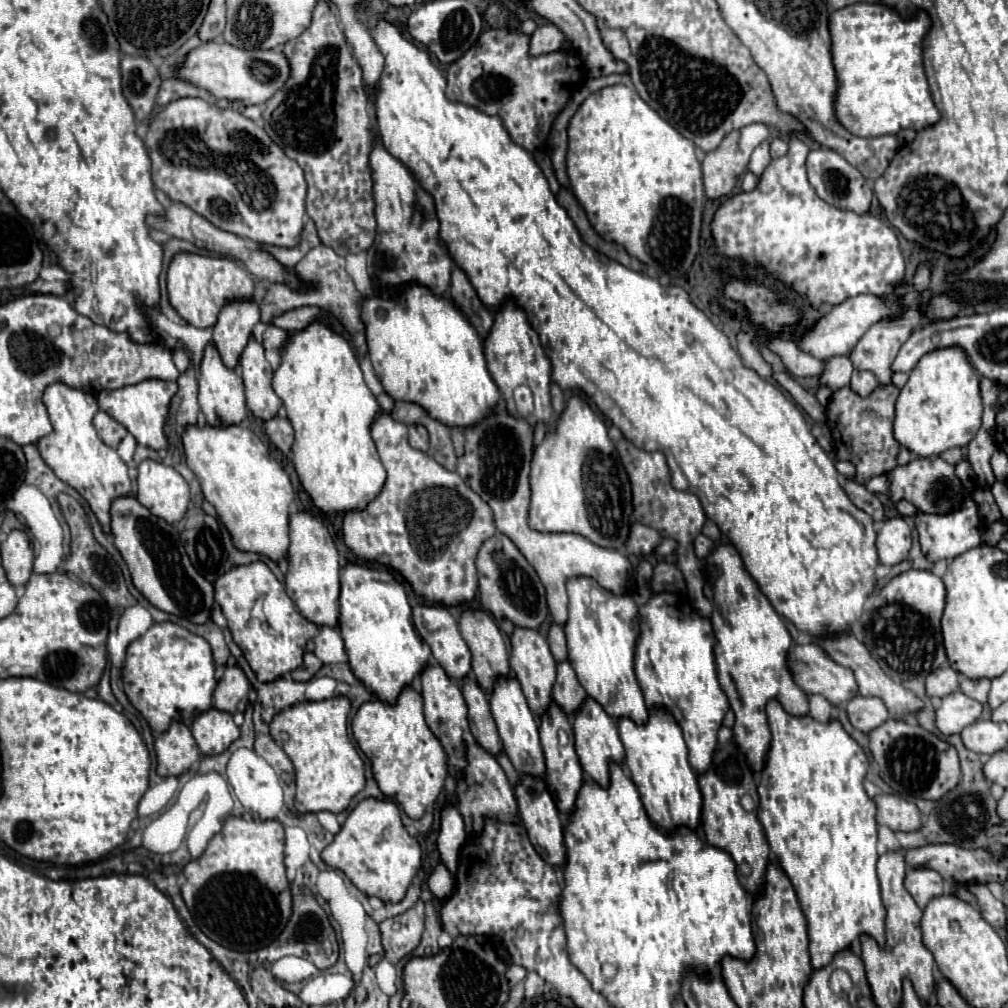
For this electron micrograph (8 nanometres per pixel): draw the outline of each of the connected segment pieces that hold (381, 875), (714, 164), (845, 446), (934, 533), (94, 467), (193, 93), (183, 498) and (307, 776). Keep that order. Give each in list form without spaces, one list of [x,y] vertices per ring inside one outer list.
[[[364,799],[352,809],[340,833],[322,851],[322,859],[332,869],[344,871],[360,891],[386,903],[402,901],[412,877],[422,869],[422,849],[404,829],[398,807],[380,799]]]
[[[752,123],[748,127],[742,127],[738,131],[732,131],[724,137],[724,141],[720,143],[718,149],[714,149],[712,153],[706,155],[706,159],[702,161],[702,171],[704,171],[704,187],[706,187],[706,195],[710,199],[728,195],[732,191],[732,187],[736,185],[736,179],[746,171],[748,161],[752,151],[758,147],[758,143],[762,143],[764,139],[770,137],[770,129],[762,123]]]
[[[892,383],[876,387],[870,397],[858,397],[850,387],[842,387],[832,393],[832,399],[826,407],[826,421],[834,439],[834,455],[838,461],[850,461],[856,467],[856,483],[866,485],[872,477],[888,473],[898,465],[896,455],[900,451],[900,443],[892,433],[894,403],[898,393],[900,389]]]
[[[966,495],[966,505],[962,509],[956,509],[950,513],[950,517],[926,517],[924,513],[916,515],[916,529],[920,535],[920,545],[924,555],[930,561],[940,561],[940,559],[952,559],[968,549],[974,549],[982,543],[982,521],[978,517],[978,505]]]
[[[52,383],[44,389],[42,401],[52,423],[52,433],[44,435],[36,443],[42,459],[46,461],[46,465],[50,465],[50,469],[54,469],[54,473],[62,481],[66,481],[82,497],[86,497],[102,529],[110,533],[110,501],[114,497],[120,497],[122,493],[132,493],[132,487],[126,473],[126,463],[118,457],[118,453],[112,447],[108,447],[98,437],[92,425],[92,417],[98,411],[96,397],[84,389],[76,389],[66,383]]]
[[[170,77],[170,79],[162,81],[162,89],[156,97],[156,103],[158,105],[168,105],[170,101],[176,101],[176,99],[182,99],[182,97],[202,97],[202,99],[206,99],[206,91],[198,89],[192,83]]]
[[[144,459],[138,465],[136,497],[156,517],[176,523],[186,513],[190,487],[174,467]]]
[[[332,697],[326,701],[302,701],[282,711],[270,723],[270,735],[282,745],[296,771],[296,809],[300,813],[342,813],[364,785],[364,761],[348,739],[348,697]]]

